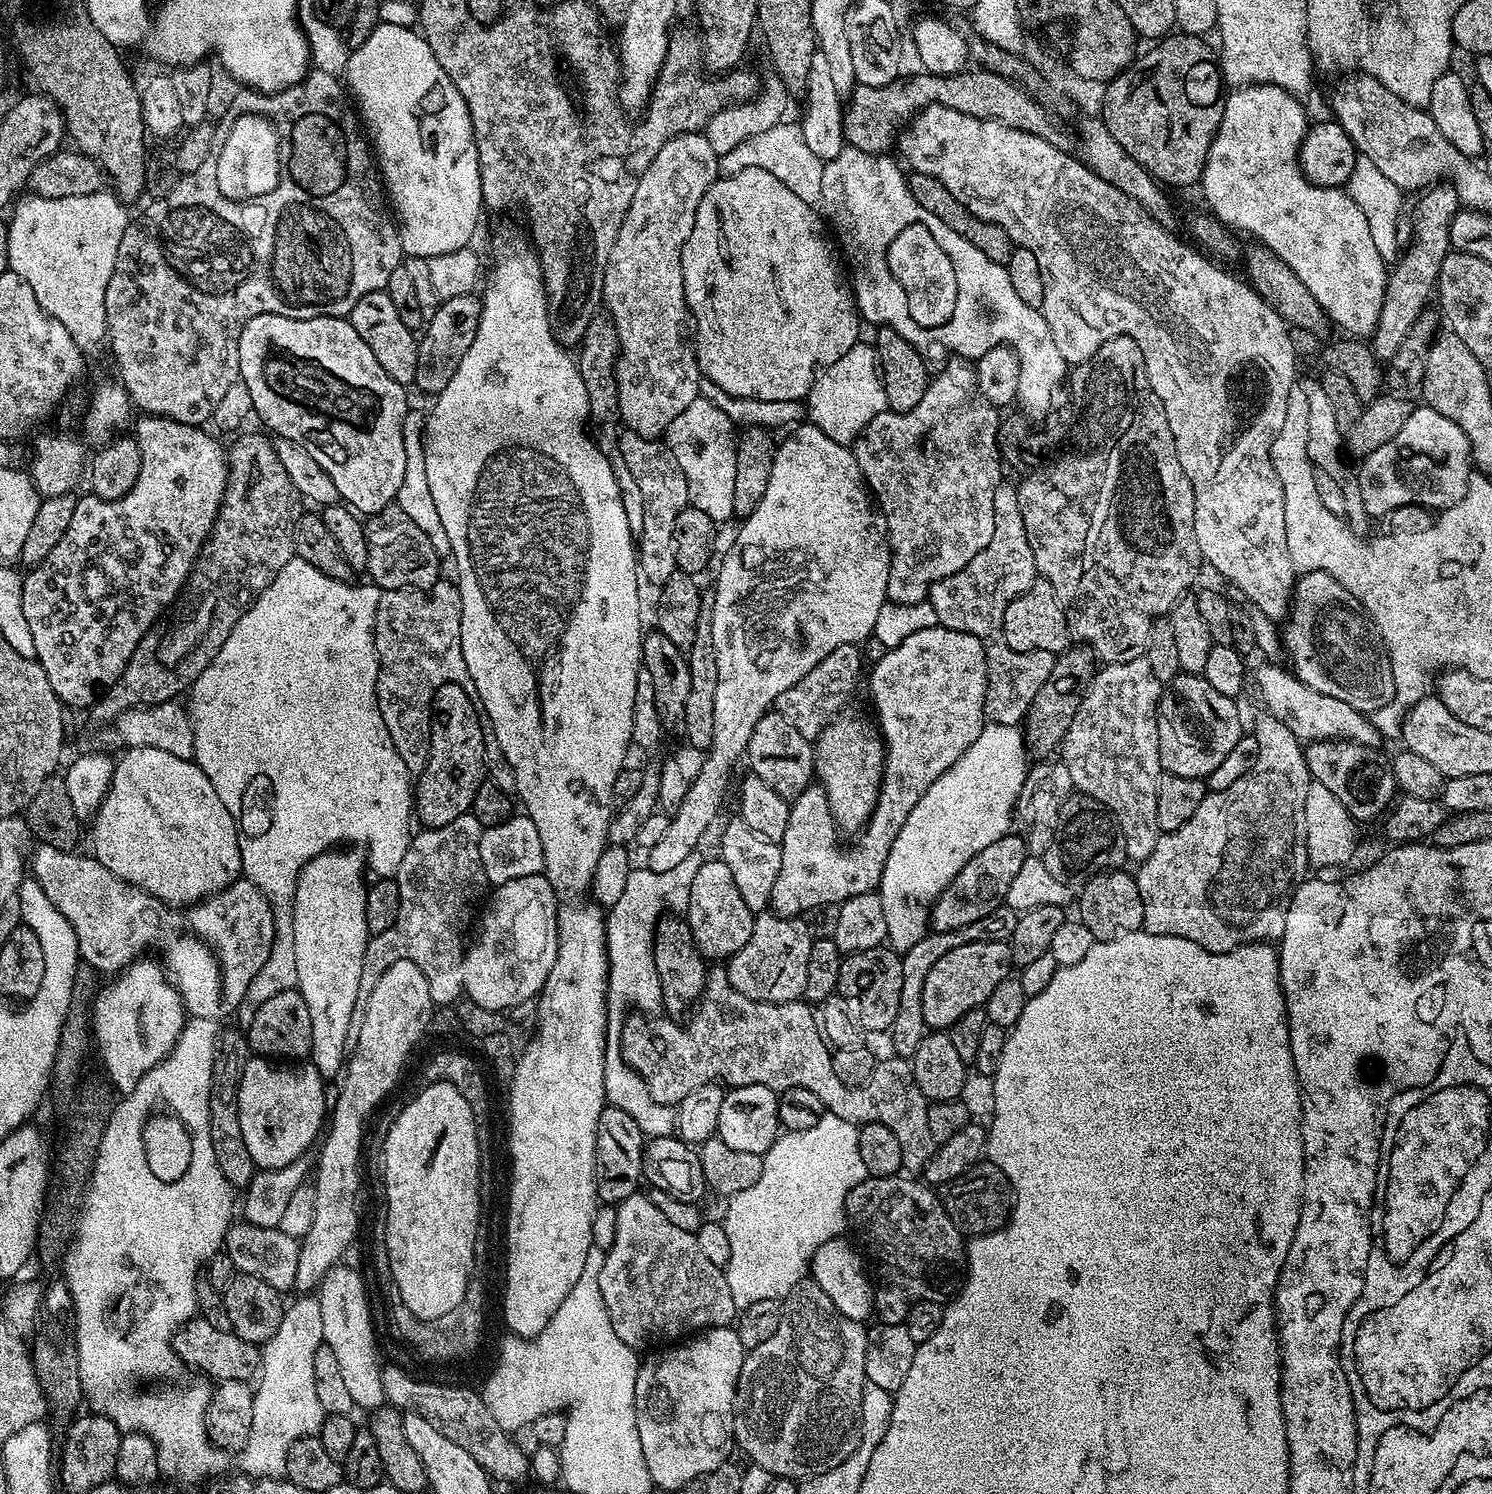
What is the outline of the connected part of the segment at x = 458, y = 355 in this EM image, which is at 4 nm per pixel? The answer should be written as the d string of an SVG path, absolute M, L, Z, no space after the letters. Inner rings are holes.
M476 294L450 298L440 302L434 316L427 320L418 340L418 370L414 381L420 392L438 394L450 386L450 378L454 378L458 362L466 358L466 350L470 350L474 334L478 334L481 303L481 297Z

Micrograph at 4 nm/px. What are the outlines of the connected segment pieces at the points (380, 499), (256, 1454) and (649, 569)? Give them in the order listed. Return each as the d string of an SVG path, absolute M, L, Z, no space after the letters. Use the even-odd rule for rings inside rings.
M274 314L255 316L250 318L250 322L246 322L242 330L242 338L238 342L238 358L240 359L240 380L250 390L253 413L257 417L260 415L261 422L270 431L277 432L275 435L279 439L293 440L295 444L302 446L302 450L306 450L306 454L310 454L310 458L314 458L314 462L318 462L318 466L322 466L322 470L330 474L330 480L334 482L340 500L347 507L355 510L361 517L367 518L373 516L375 512L381 512L383 508L389 507L395 501L398 490L402 486L402 478L406 474L406 446L402 438L402 430L404 419L410 411L409 393L405 385L399 384L394 378L390 378L390 374L386 374L386 370L382 370L378 358L374 358L374 350L370 350L370 346L362 342L358 330L354 330L351 319L339 316L319 316L309 320L295 320L289 316Z
M304 1294L287 1305L284 1309L284 1317L267 1344L263 1345L262 1356L266 1366L261 1367L258 1373L258 1381L254 1391L254 1422L252 1423L251 1434L239 1453L240 1460L244 1463L243 1471L249 1476L270 1476L280 1478L286 1470L286 1454L293 1441L302 1436L317 1435L324 1421L325 1413L322 1405L318 1403L318 1394L314 1387L314 1354L318 1346L324 1343L322 1334L322 1306L319 1299L312 1294Z
M621 431L620 460L628 467L632 475L635 491L642 494L644 509L642 510L642 534L638 537L638 572L645 581L659 586L670 578L678 569L676 567L676 551L674 550L674 522L683 508L689 507L687 496L687 480L674 454L664 442L651 436L643 436L637 432Z

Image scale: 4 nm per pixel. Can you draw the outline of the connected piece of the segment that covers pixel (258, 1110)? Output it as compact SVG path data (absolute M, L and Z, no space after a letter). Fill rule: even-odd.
M257 1055L249 1058L246 1070L242 1070L242 1082L238 1086L238 1122L242 1122L242 1138L257 1169L290 1166L290 1162L309 1151L308 1147L312 1143L317 1143L326 1124L325 1085L325 1077L311 1062L273 1062Z

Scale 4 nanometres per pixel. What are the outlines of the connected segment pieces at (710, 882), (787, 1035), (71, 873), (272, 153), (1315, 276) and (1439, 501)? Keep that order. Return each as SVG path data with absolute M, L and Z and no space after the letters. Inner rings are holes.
M705 859L698 874L694 874L686 919L692 927L694 942L709 961L727 961L735 956L738 950L742 950L746 942L750 942L754 913L746 906L746 902L742 902L742 894L738 894L738 886L734 886L734 874L730 874L730 866L726 866L724 860Z
M716 966L708 973L708 981L704 987L704 993L700 995L699 1001L694 1011L687 1017L686 1023L688 1025L683 1028L683 1023L677 1022L675 1019L669 1018L667 1015L660 1014L655 1018L649 1018L647 1015L637 1015L637 1020L632 1020L624 1029L620 1032L620 1048L629 1069L635 1075L643 1079L644 1084L650 1090L650 1094L660 1104L679 1104L682 1098L686 1098L686 1094L690 1094L690 1090L698 1090L700 1086L706 1086L707 1084L715 1084L717 1082L723 1082L729 1089L741 1088L742 1086L750 1086L751 1084L757 1084L758 1086L766 1086L767 1088L774 1089L777 1094L786 1091L788 1088L805 1088L810 1090L810 1094L818 1094L818 1098L823 1102L825 1109L831 1115L840 1116L843 1120L850 1120L853 1122L859 1122L860 1124L871 1124L873 1122L881 1124L882 1126L890 1126L890 1130L894 1130L894 1134L898 1137L898 1142L902 1145L902 1162L904 1163L903 1171L908 1174L920 1174L923 1173L924 1168L928 1164L928 1160L935 1154L937 1144L934 1142L934 1138L930 1138L930 1122L926 1119L928 1113L929 1101L922 1094L922 1090L918 1090L918 1082L914 1078L912 1073L911 1063L904 1058L895 1058L890 1061L882 1061L877 1063L876 1069L872 1071L872 1077L867 1080L862 1086L857 1088L851 1088L846 1086L842 1082L838 1082L838 1074L834 1074L834 1066L832 1065L832 1052L830 1051L830 1045L827 1040L824 1039L817 1017L814 1015L814 1008L811 1003L805 1002L803 999L792 1000L788 1004L771 1004L770 1002L758 1002L757 1000L751 1000L746 998L746 994L738 994L738 990L734 990L734 986L728 981L728 973L723 967Z
M37 843L35 847L32 860L30 856L30 876L36 879L35 883L46 894L46 898L50 898L52 905L70 922L83 963L89 964L100 974L119 974L132 961L141 959L147 953L144 952L147 948L168 940L167 967L189 1017L210 1018L220 1022L223 1021L223 1016L228 1016L231 1012L233 1015L239 1009L240 1003L245 999L246 990L250 990L250 982L254 982L254 974L258 974L258 970L266 966L266 958L270 958L270 950L276 937L272 907L268 905L268 900L260 893L258 886L241 878L208 899L201 900L199 904L177 910L154 898L146 890L118 878L118 874L106 870L106 866L102 866L102 862L91 855L76 856L75 851L63 852L49 844ZM176 932L197 932L200 935L200 948L204 952L199 952L192 945L190 937L179 936Z
M240 116L231 121L232 129L226 138L220 156L216 157L218 170L218 190L221 196L231 200L253 200L262 194L270 194L280 184L280 136L276 133L276 125L266 116Z
M1250 84L1237 87L1232 90L1232 93L1229 91L1224 102L1222 122L1218 126L1216 137L1208 151L1206 166L1204 167L1203 176L1200 177L1199 187L1204 188L1204 200L1209 204L1207 207L1210 209L1211 215L1219 220L1221 224L1235 230L1237 233L1249 232L1256 239L1253 241L1269 248L1279 260L1286 262L1286 266L1290 266L1290 270L1294 270L1294 274L1302 282L1302 286L1306 286L1306 290L1310 290L1310 294L1314 294L1314 298L1323 306L1324 313L1333 325L1337 324L1338 327L1345 328L1343 331L1349 337L1368 338L1376 331L1376 323L1382 314L1382 302L1386 298L1390 268L1379 254L1377 247L1374 246L1372 225L1367 221L1362 210L1348 196L1347 191L1344 188L1323 188L1317 184L1311 184L1304 177L1304 169L1300 167L1298 153L1300 143L1303 142L1304 135L1307 134L1310 127L1310 119L1308 120L1308 116L1304 113L1304 108L1300 103L1301 101L1297 97L1273 84Z
M1427 406L1413 407L1406 422L1390 442L1379 446L1363 457L1358 475L1362 490L1362 502L1372 518L1381 518L1396 507L1419 504L1429 510L1443 510L1454 506L1466 494L1468 477L1474 465L1470 442L1460 426L1443 414Z

